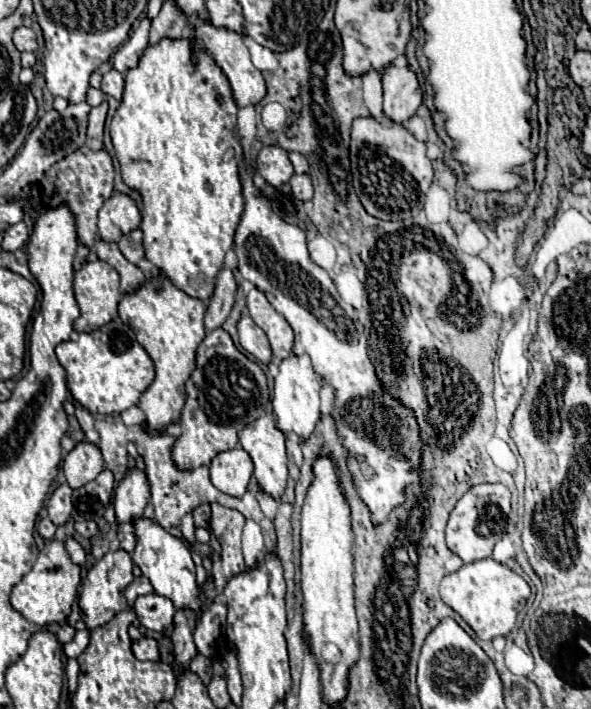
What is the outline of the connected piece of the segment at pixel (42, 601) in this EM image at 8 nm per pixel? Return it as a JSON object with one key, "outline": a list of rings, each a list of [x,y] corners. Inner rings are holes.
{"outline":[[[49,541],[43,551],[39,553],[35,565],[29,573],[21,577],[21,581],[11,589],[11,605],[23,617],[39,627],[45,627],[49,623],[63,623],[71,611],[73,601],[77,599],[81,583],[81,569],[75,565],[65,549],[65,543],[61,541]]]}

